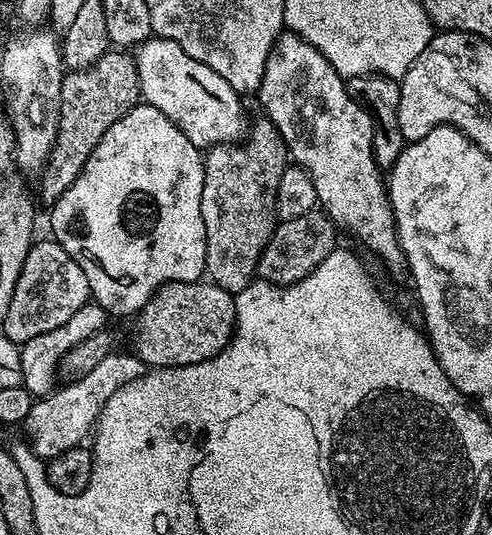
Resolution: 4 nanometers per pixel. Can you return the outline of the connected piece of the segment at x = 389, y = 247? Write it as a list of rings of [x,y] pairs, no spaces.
[[[283,32],[279,34],[264,68],[262,84],[256,91],[257,98],[266,109],[263,110],[265,117],[280,132],[289,157],[305,168],[308,176],[312,176],[312,184],[316,184],[318,206],[327,217],[343,231],[346,229],[352,237],[359,238],[392,273],[405,275],[408,267],[398,239],[388,182],[374,159],[372,136],[376,123],[364,107],[348,96],[346,79],[338,75],[336,68],[332,68],[332,64],[328,64],[328,60],[324,60],[324,56],[320,56],[312,44],[308,44],[308,40],[299,34]]]

